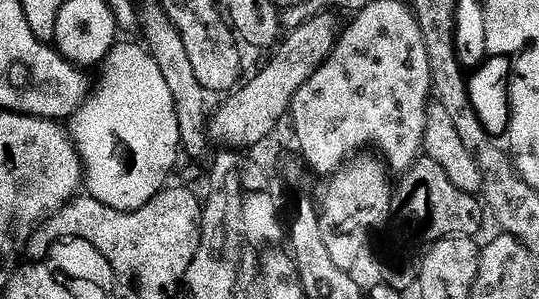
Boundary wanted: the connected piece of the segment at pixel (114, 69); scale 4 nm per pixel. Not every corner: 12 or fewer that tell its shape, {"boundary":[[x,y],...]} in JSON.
{"boundary":[[122,40],[68,119],[89,197],[139,210],[182,145],[146,46]]}

